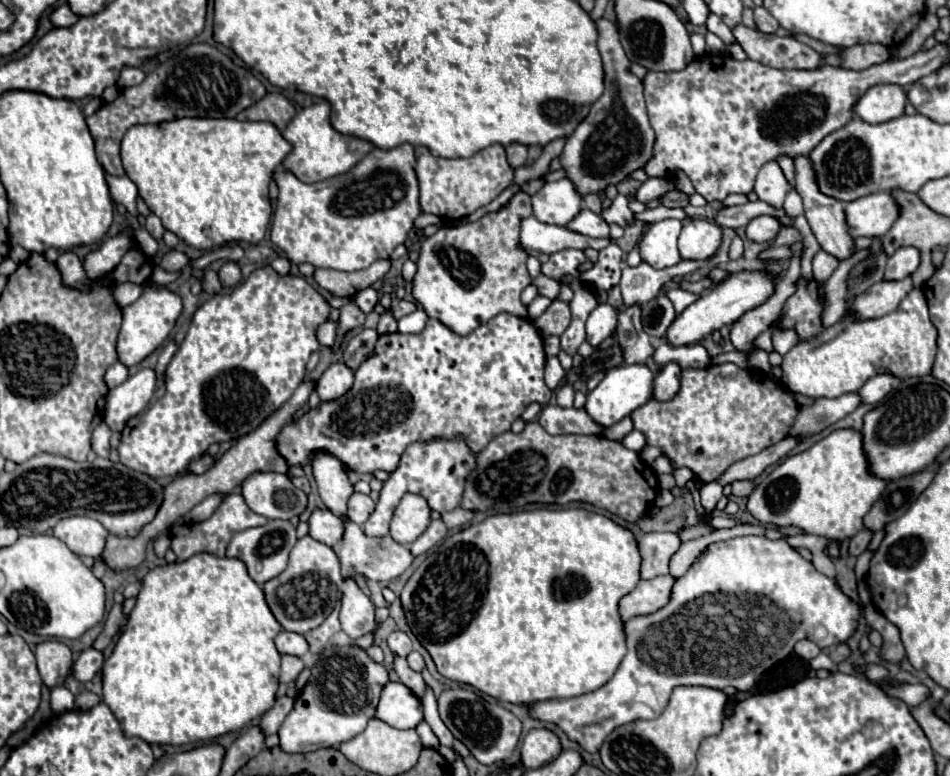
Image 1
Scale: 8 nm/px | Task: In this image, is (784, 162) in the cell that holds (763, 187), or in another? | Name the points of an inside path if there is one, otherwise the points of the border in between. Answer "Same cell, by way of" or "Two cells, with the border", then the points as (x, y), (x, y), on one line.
Two cells, with the border (777, 161), (778, 165), (780, 166), (780, 169), (782, 170), (782, 173), (784, 173), (784, 177), (787, 177), (788, 183), (791, 185), (791, 188)

